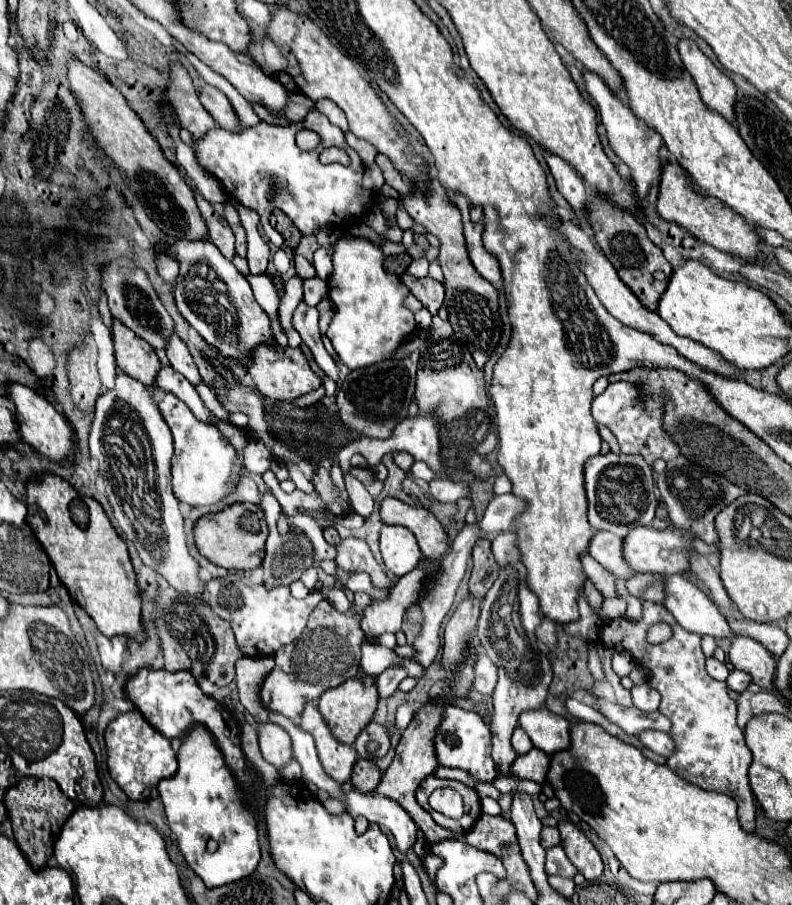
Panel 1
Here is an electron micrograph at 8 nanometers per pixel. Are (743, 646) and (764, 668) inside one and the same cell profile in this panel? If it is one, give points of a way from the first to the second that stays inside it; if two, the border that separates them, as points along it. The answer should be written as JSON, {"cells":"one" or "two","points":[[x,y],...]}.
{"cells":"one","points":[[752,657]]}

